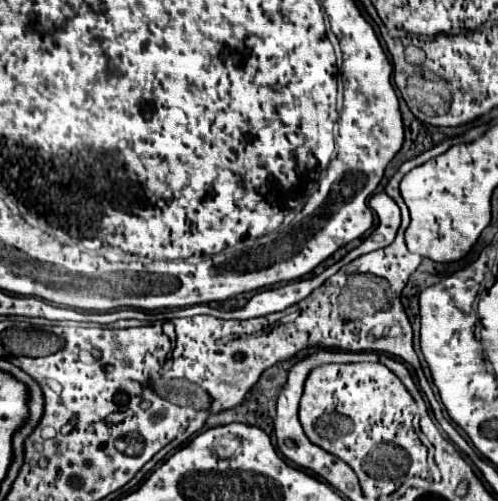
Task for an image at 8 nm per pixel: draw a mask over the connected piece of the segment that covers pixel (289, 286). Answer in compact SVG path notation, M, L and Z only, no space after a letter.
M330 267L322 275L310 277L310 279L300 279L294 283L286 283L280 287L272 287L266 291L256 293L246 307L234 309L234 311L218 311L210 305L196 305L196 307L186 307L178 311L168 311L168 313L158 313L158 319L170 319L170 317L194 317L194 315L214 315L220 319L250 319L250 317L262 317L268 313L284 311L290 305L300 303L304 297L308 297L316 287L320 287L336 269Z

